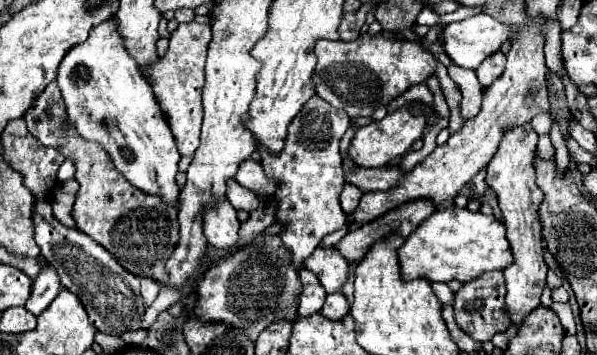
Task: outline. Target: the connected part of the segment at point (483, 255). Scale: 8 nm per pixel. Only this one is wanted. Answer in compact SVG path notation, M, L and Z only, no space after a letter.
M448 206L432 212L398 248L398 262L402 278L426 278L430 282L450 282L460 280L470 282L478 274L490 270L504 270L512 262L510 244L506 240L504 224L494 216L484 216L482 212L470 212L468 208Z

